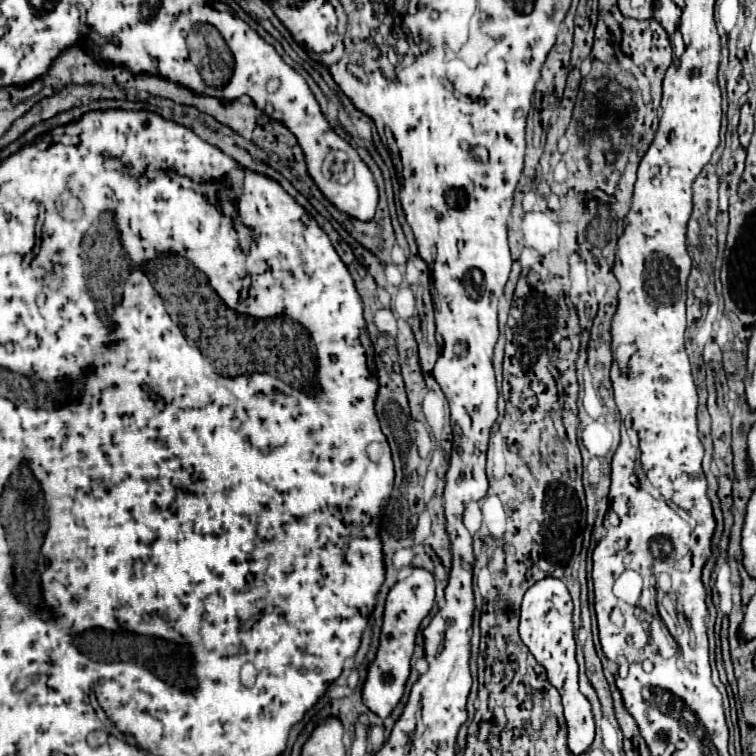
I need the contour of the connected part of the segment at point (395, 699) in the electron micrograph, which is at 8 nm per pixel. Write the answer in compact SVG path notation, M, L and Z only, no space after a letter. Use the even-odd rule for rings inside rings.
M414 568L406 580L396 582L388 592L380 648L374 662L370 664L368 678L362 690L364 704L380 718L388 718L404 694L404 686L410 676L410 660L416 644L416 634L422 620L430 614L432 606L434 606L434 576L424 568Z

